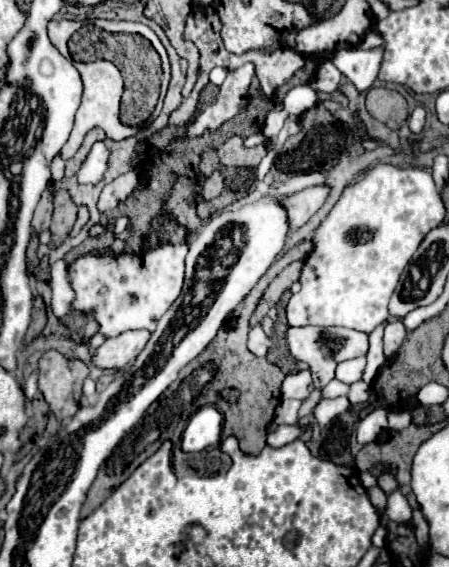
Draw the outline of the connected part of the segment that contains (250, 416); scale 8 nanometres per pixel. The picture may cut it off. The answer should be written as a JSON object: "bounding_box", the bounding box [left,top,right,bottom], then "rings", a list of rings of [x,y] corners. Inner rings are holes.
{"bounding_box":[81,240,311,512],"rings":[[[303,240],[299,246],[295,246],[291,252],[287,252],[285,256],[281,256],[267,272],[265,276],[255,284],[255,288],[245,296],[243,304],[239,304],[239,308],[235,308],[235,312],[231,312],[231,316],[225,320],[223,328],[217,332],[215,340],[191,362],[187,364],[187,368],[183,368],[183,372],[179,374],[179,378],[171,384],[171,388],[167,392],[163,392],[163,396],[159,396],[159,400],[155,400],[155,404],[151,404],[151,408],[147,410],[147,414],[143,416],[143,420],[139,422],[139,426],[133,428],[131,434],[127,434],[123,438],[123,442],[119,444],[119,450],[115,450],[107,462],[101,466],[93,486],[89,488],[87,500],[81,508],[81,512],[95,512],[95,508],[99,508],[99,504],[103,504],[103,500],[107,500],[107,496],[123,482],[131,476],[131,472],[145,462],[161,444],[163,440],[173,440],[173,444],[181,442],[181,434],[187,426],[187,420],[201,408],[207,404],[219,404],[219,410],[225,416],[223,422],[223,434],[235,434],[243,452],[247,454],[257,454],[263,446],[265,446],[265,438],[267,438],[267,430],[273,424],[273,414],[275,414],[275,404],[279,402],[281,396],[281,382],[285,378],[285,374],[279,370],[279,366],[271,364],[267,358],[257,358],[255,354],[251,354],[251,350],[247,348],[247,334],[249,334],[249,318],[261,298],[261,294],[265,292],[265,288],[269,286],[269,282],[291,262],[295,260],[303,260],[307,256],[307,252],[311,252],[311,242]],[[223,388],[237,388],[241,392],[239,402],[235,406],[227,406],[221,404],[223,400],[219,400],[219,390]]]}

